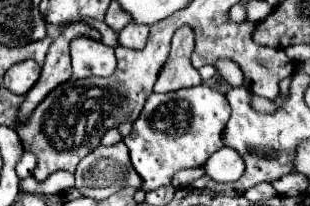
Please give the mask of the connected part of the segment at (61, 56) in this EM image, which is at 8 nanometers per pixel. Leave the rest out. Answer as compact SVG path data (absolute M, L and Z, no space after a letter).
M73 23L51 43L51 49L47 53L41 77L35 83L35 87L27 93L27 97L25 97L25 101L19 109L17 125L25 123L27 117L31 117L31 111L35 111L35 107L39 105L39 99L43 99L43 95L47 95L47 91L53 91L59 83L65 83L67 79L71 79L69 41L75 39L75 37L81 37L81 35L93 37L93 39L101 37L97 29L93 29L89 25L83 25L83 23Z

